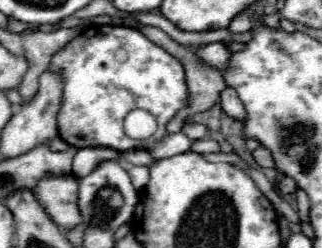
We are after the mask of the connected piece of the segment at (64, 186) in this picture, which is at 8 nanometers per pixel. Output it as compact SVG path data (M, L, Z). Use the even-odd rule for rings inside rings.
M47 174L33 188L33 194L41 208L63 232L81 224L81 214L77 208L77 188L79 182L73 174Z

